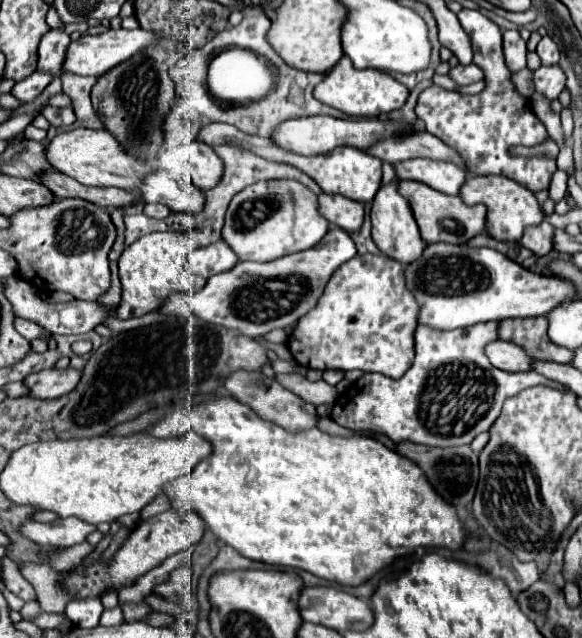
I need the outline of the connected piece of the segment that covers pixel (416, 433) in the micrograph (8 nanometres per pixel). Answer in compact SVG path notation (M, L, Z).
M485 322L485 324L473 324L467 328L455 328L449 332L441 330L429 330L425 326L417 326L415 330L415 360L411 368L399 378L387 378L383 374L365 374L357 382L353 382L345 392L339 394L339 400L333 404L331 418L349 430L373 430L389 436L393 442L409 440L409 442L421 442L429 446L463 446L471 444L471 440L487 432L489 426L497 420L501 406L507 398L519 394L521 390L537 384L547 384L553 388L561 388L557 382L549 382L545 376L537 372L503 372L495 368L483 348L489 340L497 338L497 324Z

